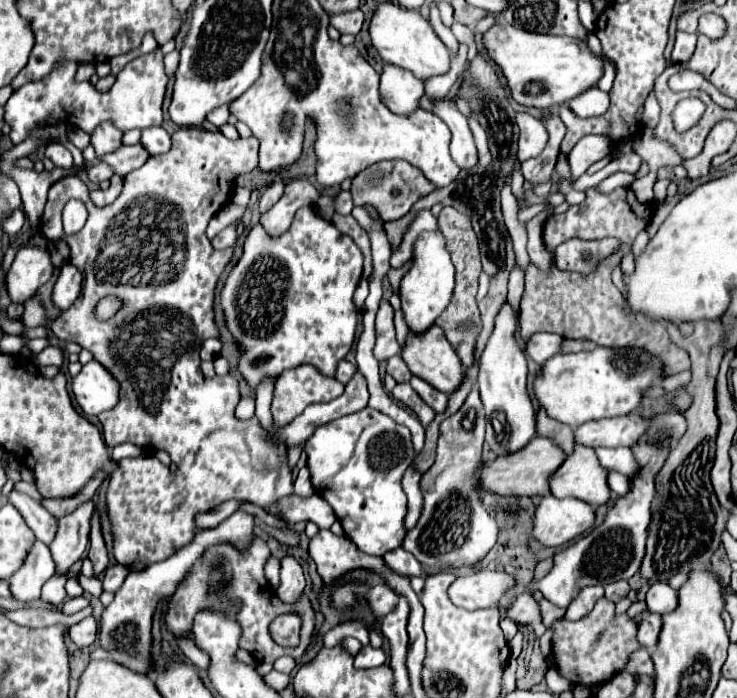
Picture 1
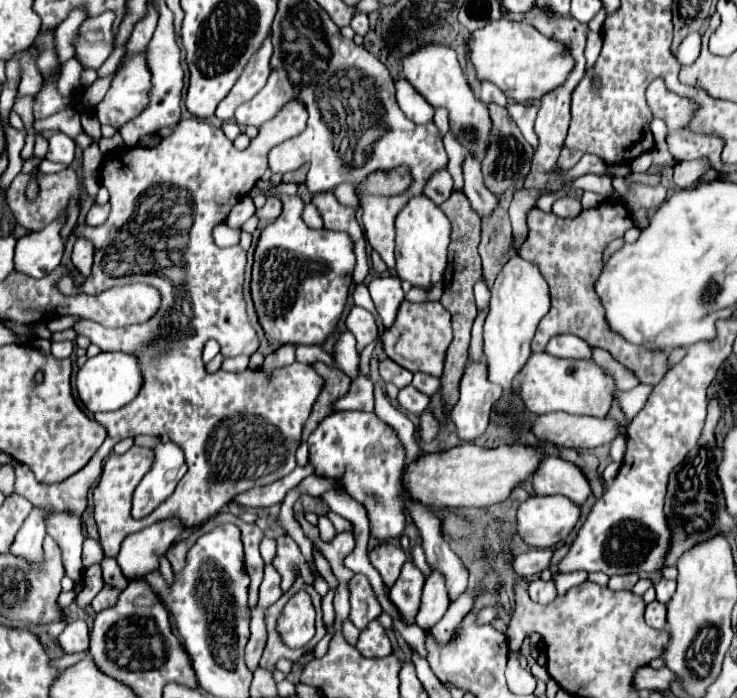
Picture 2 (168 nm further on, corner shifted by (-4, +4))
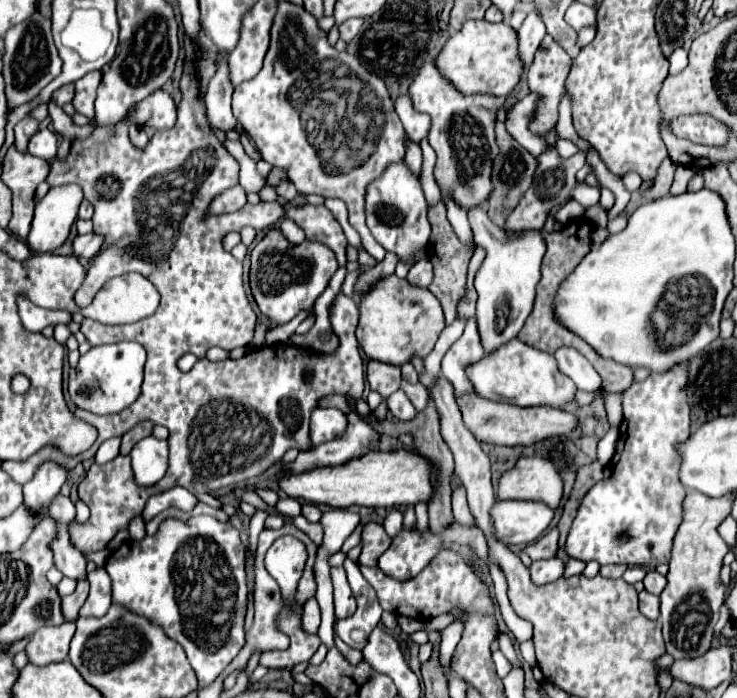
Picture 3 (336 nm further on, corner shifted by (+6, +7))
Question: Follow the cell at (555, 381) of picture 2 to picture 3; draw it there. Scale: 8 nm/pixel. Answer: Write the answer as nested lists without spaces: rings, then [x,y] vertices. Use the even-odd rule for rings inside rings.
[[[512,339],[504,347],[486,353],[480,361],[468,365],[466,373],[468,381],[472,383],[478,395],[520,407],[532,407],[532,405],[560,407],[564,403],[570,403],[576,393],[574,383],[558,369],[558,363],[552,355],[536,351],[526,343],[520,343],[520,339]]]

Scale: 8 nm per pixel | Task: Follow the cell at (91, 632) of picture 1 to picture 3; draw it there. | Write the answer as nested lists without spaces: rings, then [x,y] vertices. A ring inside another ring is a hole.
[[[68,621],[58,627],[42,627],[30,637],[24,649],[28,661],[32,665],[48,665],[48,663],[64,661],[68,657],[68,647],[74,631],[76,625]]]

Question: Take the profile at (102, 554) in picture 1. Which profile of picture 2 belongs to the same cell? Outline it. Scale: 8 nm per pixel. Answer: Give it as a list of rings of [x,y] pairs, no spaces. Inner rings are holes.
[[[92,564],[86,572],[84,572],[84,588],[82,588],[82,592],[76,596],[76,602],[78,602],[78,606],[80,608],[86,608],[90,602],[92,602],[92,598],[102,590],[102,586],[104,586],[104,582],[102,582],[102,568],[100,568],[100,564]]]

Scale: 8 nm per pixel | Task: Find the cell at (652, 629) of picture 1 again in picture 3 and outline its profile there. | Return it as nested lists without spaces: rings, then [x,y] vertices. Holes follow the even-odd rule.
[[[642,591],[638,595],[638,599],[640,599],[640,613],[646,615],[648,619],[658,619],[658,615],[660,615],[660,611],[658,611],[658,605],[660,605],[658,597],[650,595],[648,591]]]

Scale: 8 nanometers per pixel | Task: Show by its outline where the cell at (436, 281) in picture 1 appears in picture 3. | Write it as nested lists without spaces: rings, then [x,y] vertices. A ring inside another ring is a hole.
[[[404,161],[392,163],[384,169],[380,179],[374,179],[366,191],[366,225],[374,239],[388,251],[404,257],[412,257],[416,249],[424,249],[430,239],[428,205],[420,187],[418,177],[408,169]]]

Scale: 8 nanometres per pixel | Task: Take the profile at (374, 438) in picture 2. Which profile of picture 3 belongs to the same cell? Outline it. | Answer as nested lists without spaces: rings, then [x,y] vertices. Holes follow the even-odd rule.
[[[316,407],[312,411],[312,421],[310,421],[310,439],[314,445],[332,441],[344,433],[346,425],[348,417],[340,409]]]

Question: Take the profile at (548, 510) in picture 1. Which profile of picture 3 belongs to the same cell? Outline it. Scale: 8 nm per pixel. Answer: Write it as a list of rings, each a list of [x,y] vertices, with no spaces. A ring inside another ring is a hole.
[[[500,501],[492,507],[494,535],[506,545],[534,543],[548,529],[554,511],[544,503]]]

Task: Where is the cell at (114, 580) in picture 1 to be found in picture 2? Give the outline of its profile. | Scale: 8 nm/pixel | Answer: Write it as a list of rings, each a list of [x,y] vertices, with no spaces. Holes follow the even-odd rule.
[[[178,520],[158,522],[136,534],[128,534],[116,558],[126,580],[142,578],[142,574],[158,570],[160,558],[178,538],[182,538],[182,528]]]

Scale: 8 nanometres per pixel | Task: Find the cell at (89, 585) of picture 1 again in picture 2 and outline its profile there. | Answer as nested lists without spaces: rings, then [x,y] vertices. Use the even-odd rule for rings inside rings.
[[[104,586],[102,592],[98,592],[96,598],[92,600],[92,608],[94,608],[94,612],[100,612],[100,610],[112,606],[112,604],[116,602],[118,594],[120,594],[118,590],[114,590],[114,588],[110,588],[110,586]]]

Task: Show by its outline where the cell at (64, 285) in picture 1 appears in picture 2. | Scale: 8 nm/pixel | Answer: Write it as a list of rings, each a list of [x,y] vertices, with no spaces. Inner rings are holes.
[[[78,238],[76,244],[74,244],[74,252],[72,252],[72,264],[76,266],[76,270],[78,270],[82,276],[88,276],[88,274],[90,274],[92,254],[94,254],[94,248],[92,248],[90,240]]]

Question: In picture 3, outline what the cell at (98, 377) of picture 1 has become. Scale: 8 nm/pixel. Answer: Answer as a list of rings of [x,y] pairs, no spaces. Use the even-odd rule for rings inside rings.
[[[134,341],[92,347],[86,355],[80,357],[78,365],[70,371],[70,381],[68,381],[70,399],[76,403],[76,407],[96,415],[112,415],[130,407],[140,395],[144,361],[146,361],[146,351],[140,343]]]

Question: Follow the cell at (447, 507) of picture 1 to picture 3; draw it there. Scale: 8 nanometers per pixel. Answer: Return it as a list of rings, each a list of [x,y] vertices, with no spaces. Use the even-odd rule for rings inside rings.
[[[470,317],[466,321],[462,337],[448,349],[448,353],[442,359],[442,373],[446,379],[452,381],[456,395],[462,395],[466,391],[474,391],[472,383],[468,381],[468,377],[464,373],[464,367],[468,363],[478,361],[482,355],[484,355],[484,347],[480,343],[476,317]]]

